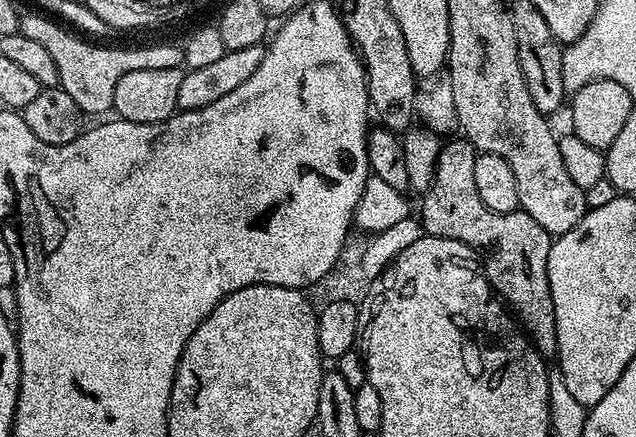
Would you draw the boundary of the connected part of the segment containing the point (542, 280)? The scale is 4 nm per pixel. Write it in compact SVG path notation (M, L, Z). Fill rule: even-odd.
M467 138L456 139L449 139L441 147L432 185L423 193L424 205L418 213L423 231L429 236L450 238L470 246L482 261L482 271L489 284L518 317L520 327L533 346L541 356L555 357L558 334L554 298L550 298L550 282L546 270L553 237L542 230L542 226L538 226L530 214L519 210L495 212L486 206L486 202L482 202L482 198L478 198L478 189L474 186L474 162L478 155L476 147Z

